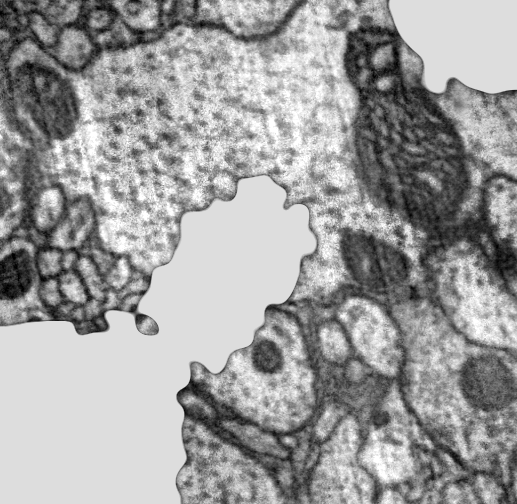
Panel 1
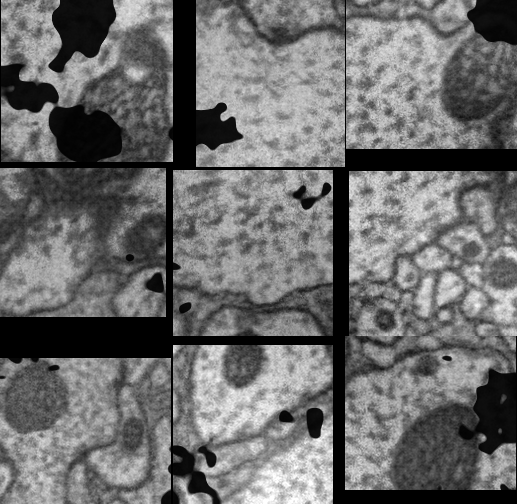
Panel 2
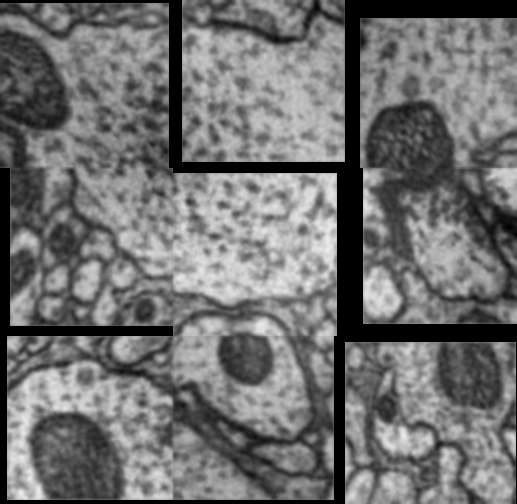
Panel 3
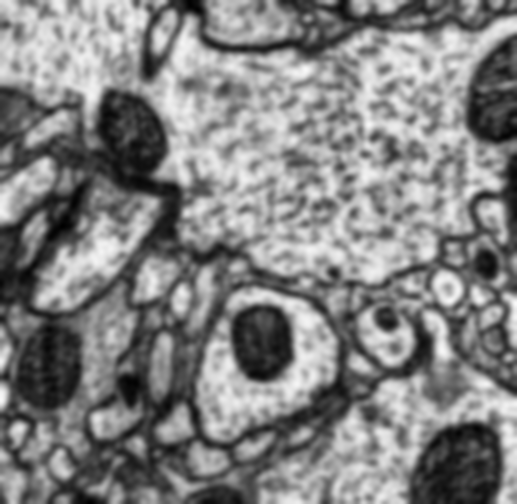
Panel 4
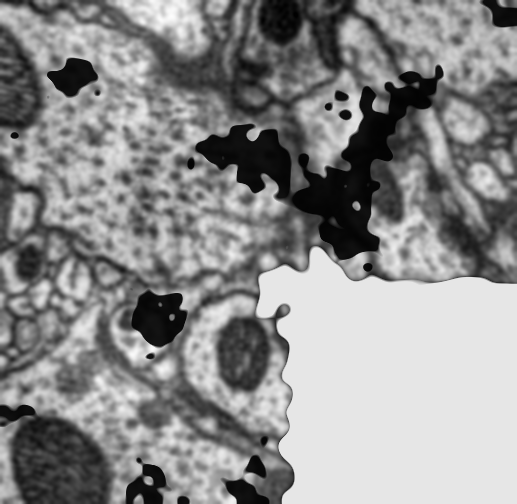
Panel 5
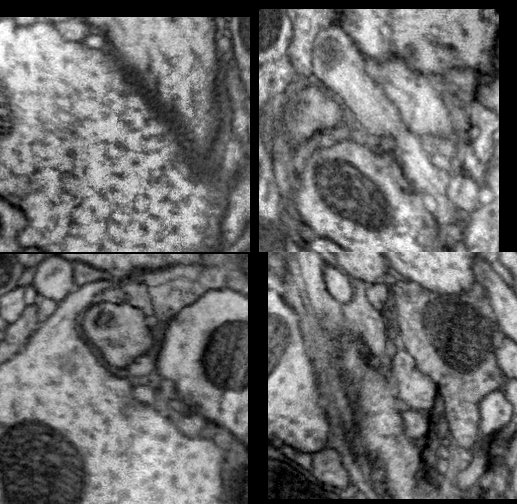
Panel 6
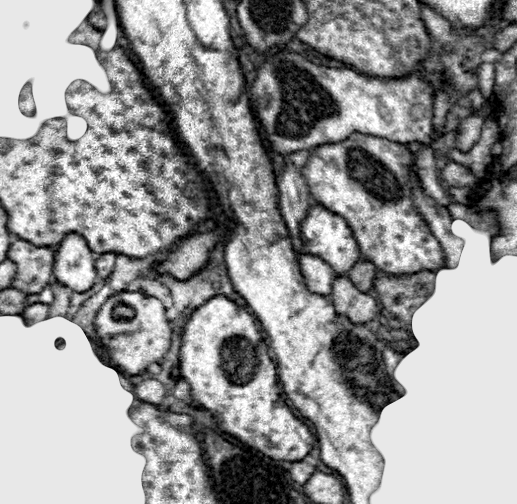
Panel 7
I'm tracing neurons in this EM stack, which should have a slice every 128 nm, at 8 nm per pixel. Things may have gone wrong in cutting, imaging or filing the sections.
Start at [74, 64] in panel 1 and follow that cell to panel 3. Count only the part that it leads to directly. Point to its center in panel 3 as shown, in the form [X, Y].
[53, 14]

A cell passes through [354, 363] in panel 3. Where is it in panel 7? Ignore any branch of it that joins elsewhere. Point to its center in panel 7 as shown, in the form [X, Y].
[363, 273]

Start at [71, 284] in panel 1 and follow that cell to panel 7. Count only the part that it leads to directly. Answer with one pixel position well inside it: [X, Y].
[75, 263]

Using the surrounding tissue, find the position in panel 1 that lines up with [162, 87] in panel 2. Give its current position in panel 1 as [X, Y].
[355, 93]

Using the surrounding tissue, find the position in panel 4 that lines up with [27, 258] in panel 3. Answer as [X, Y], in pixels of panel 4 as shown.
[510, 273]

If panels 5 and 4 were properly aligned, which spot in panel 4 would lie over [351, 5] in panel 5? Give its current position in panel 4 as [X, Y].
[159, 13]

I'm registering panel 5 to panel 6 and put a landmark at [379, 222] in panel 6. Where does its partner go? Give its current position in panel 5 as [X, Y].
[397, 207]

